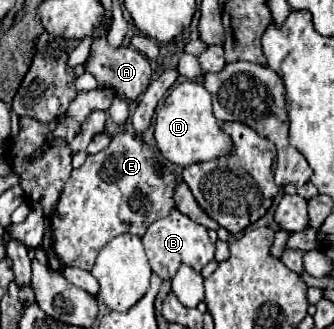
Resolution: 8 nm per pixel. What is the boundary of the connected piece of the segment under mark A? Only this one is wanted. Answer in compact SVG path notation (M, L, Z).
M99 38L91 44L91 52L89 52L89 58L85 60L85 72L93 74L97 84L103 86L103 88L109 88L113 90L113 94L117 98L123 98L123 100L137 100L149 86L151 82L151 66L149 66L149 60L137 52L135 48L129 48L129 46L111 46L105 38Z

